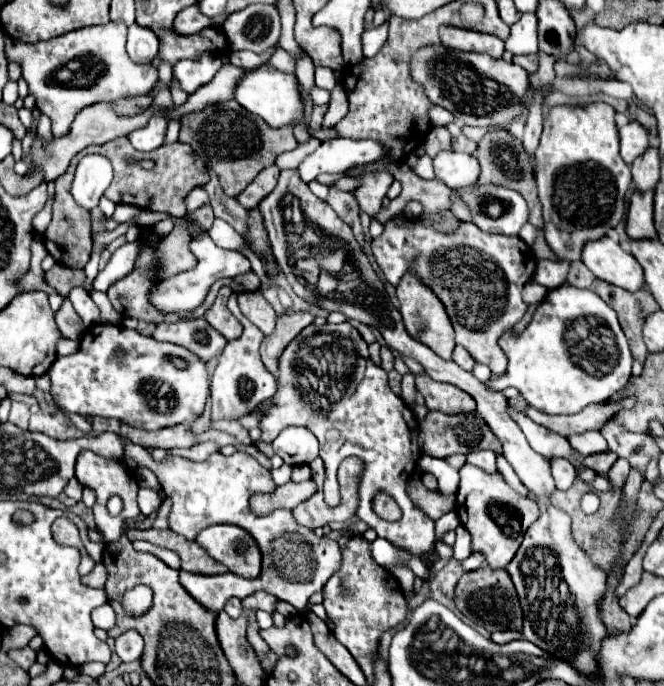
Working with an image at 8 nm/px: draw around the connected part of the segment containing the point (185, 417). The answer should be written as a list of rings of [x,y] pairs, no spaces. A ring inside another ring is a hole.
[[[116,324],[90,326],[80,340],[78,352],[72,356],[58,356],[48,370],[48,376],[52,380],[50,394],[58,406],[82,416],[116,418],[132,428],[150,430],[150,432],[160,430],[164,426],[176,426],[194,420],[204,410],[210,384],[204,362],[200,362],[200,358],[190,354],[186,348],[168,342],[158,342],[150,336],[142,336],[136,330],[128,330]],[[116,348],[124,350],[122,358],[114,356]]]

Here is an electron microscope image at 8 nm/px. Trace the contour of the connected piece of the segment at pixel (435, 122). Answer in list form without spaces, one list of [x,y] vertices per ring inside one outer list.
[[[436,106],[430,110],[430,123],[432,126],[446,126],[454,120],[454,115],[448,110]]]

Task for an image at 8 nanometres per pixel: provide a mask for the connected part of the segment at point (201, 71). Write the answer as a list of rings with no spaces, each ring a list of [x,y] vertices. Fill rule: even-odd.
[[[204,54],[198,60],[182,60],[174,66],[174,78],[178,78],[180,86],[186,90],[186,94],[192,94],[198,86],[210,82],[214,74],[220,70],[222,62],[220,58],[214,58],[214,54]]]

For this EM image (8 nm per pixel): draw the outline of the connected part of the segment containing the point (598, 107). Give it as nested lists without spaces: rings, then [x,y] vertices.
[[[596,102],[588,106],[556,106],[544,120],[542,140],[536,150],[536,184],[544,212],[546,242],[558,258],[580,260],[586,242],[600,240],[626,218],[626,194],[632,186],[632,172],[620,158],[614,114],[616,110],[610,104]]]

